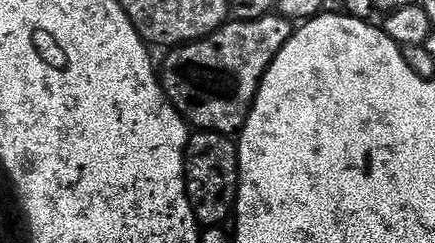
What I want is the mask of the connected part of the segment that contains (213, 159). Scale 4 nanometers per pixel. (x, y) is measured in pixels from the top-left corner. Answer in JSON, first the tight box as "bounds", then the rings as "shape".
{"bounds":[187,131,241,227],"shape":[[[200,131],[192,137],[187,166],[189,197],[193,200],[193,211],[197,213],[202,227],[225,226],[234,213],[241,187],[239,150],[238,143],[228,135]]]}

